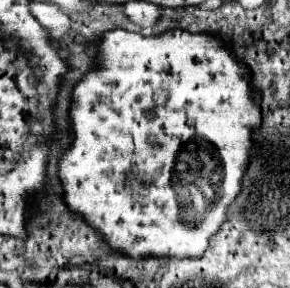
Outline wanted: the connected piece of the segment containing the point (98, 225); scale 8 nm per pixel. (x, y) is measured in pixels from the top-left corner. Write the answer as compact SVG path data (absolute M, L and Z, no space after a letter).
M113 29L105 33L99 45L99 67L97 71L87 73L72 92L72 104L69 110L70 122L77 135L73 135L73 145L63 153L59 161L59 179L65 189L65 201L71 211L85 215L89 225L93 225L107 241L109 247L121 249L123 253L141 259L141 257L201 257L209 237L225 221L225 209L229 201L241 191L241 177L245 173L245 161L251 149L251 133L261 123L259 101L253 97L249 87L249 69L223 45L221 37L209 33L189 33L181 29L167 31L155 37L143 37L139 33L129 33L123 29Z

